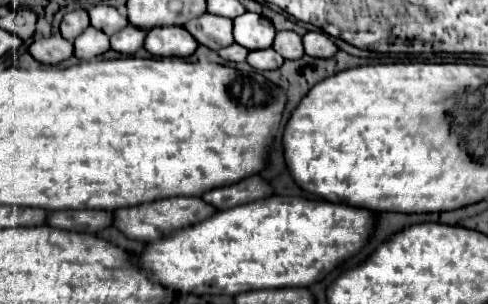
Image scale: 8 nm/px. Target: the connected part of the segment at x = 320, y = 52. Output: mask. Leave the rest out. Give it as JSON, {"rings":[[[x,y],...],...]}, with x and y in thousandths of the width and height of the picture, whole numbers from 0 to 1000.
{"rings":[[[633,102],[621,115],[625,174],[637,188],[682,188],[691,174],[686,141],[658,102]]]}

